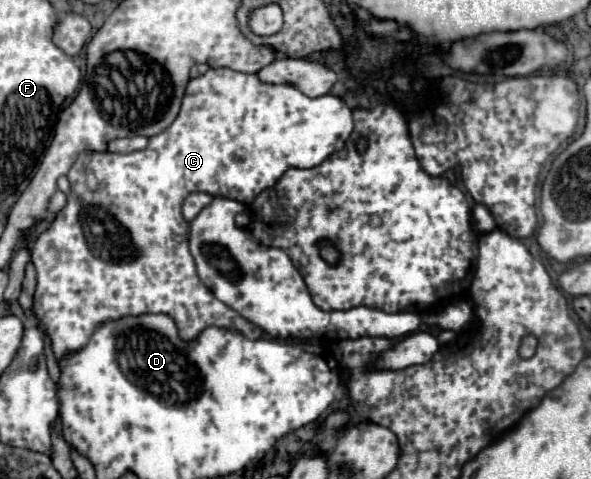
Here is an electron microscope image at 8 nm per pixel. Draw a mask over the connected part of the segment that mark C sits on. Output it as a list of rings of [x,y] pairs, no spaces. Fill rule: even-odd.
[[[222,67],[208,69],[204,75],[190,79],[176,121],[164,133],[152,137],[144,151],[128,155],[82,153],[68,173],[72,183],[68,205],[36,239],[30,251],[38,275],[32,313],[40,321],[38,329],[50,337],[56,361],[68,353],[80,351],[102,323],[126,315],[166,313],[174,319],[182,341],[196,339],[212,325],[238,331],[248,339],[260,339],[262,331],[256,325],[224,303],[218,303],[216,297],[200,285],[194,259],[188,251],[188,221],[182,217],[182,203],[186,195],[204,191],[214,197],[228,197],[250,205],[256,195],[274,187],[288,167],[310,169],[320,165],[330,153],[344,147],[350,133],[352,111],[340,97],[322,95],[310,99],[292,85],[262,83],[252,73]],[[84,169],[108,173],[104,189],[90,191],[84,185]]]

